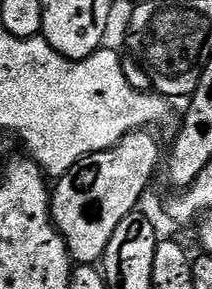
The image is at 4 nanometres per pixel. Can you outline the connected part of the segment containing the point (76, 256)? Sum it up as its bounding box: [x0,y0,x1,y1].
[50,129,164,264]

